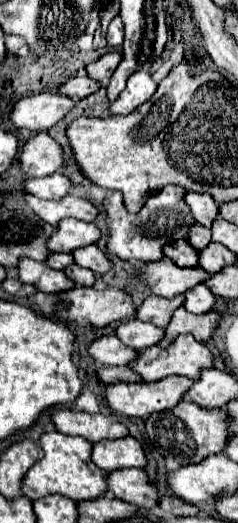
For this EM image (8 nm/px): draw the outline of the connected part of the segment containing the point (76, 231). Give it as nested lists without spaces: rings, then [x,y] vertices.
[[[63,219],[59,223],[57,233],[51,235],[47,245],[53,253],[73,253],[79,247],[97,243],[99,237],[101,231],[97,229],[95,223],[87,223],[79,219]]]

